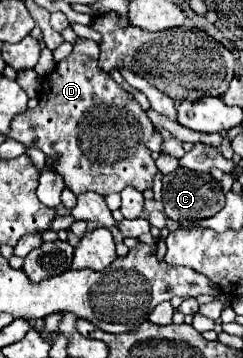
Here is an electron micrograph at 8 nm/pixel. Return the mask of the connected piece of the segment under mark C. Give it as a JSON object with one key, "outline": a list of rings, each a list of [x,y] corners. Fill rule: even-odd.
{"outline":[[[177,168],[175,172],[163,176],[163,204],[165,204],[165,214],[171,220],[177,220],[183,224],[183,222],[209,218],[223,208],[223,202],[225,202],[225,194],[219,182],[211,174],[199,174],[187,168]]]}

